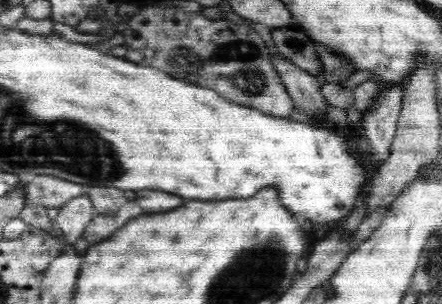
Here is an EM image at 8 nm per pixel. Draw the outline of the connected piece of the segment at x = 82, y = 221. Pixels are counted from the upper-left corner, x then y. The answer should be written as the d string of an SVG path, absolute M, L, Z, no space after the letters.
M84 193L77 198L71 198L69 202L60 207L53 222L63 241L73 245L96 215L97 212L89 195Z

